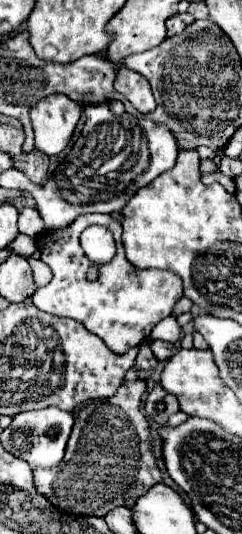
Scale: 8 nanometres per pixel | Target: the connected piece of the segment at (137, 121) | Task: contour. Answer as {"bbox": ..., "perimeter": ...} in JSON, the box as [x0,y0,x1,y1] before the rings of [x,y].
{"bbox":[31,103,179,231],"perimeter":[[[107,103],[85,105],[83,111],[87,121],[79,139],[53,171],[53,177],[31,193],[45,227],[51,231],[69,227],[77,215],[121,211],[141,187],[173,169],[179,153],[171,131],[145,117],[133,117],[129,113],[117,117]]]}

